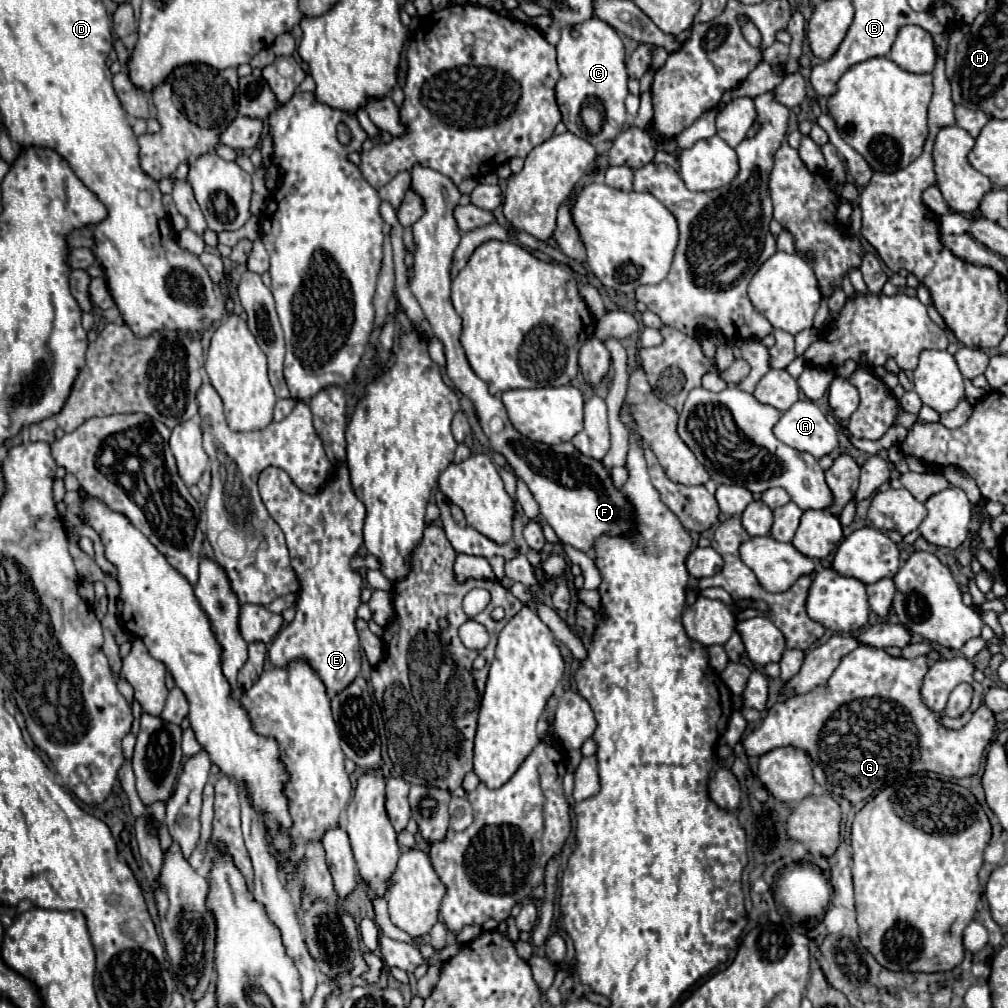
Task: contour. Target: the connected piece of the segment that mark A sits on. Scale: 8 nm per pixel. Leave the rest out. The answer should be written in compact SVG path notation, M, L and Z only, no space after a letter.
M810 399L796 401L788 411L784 411L780 421L774 425L774 435L782 443L806 451L816 459L834 453L838 447L836 427Z

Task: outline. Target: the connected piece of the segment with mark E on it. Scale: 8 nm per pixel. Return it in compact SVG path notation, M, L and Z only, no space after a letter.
M346 463L336 465L332 477L318 495L308 495L292 483L286 471L268 467L258 479L260 497L270 517L280 525L292 557L292 567L300 579L296 617L272 641L268 661L284 669L292 661L306 661L326 687L328 697L346 689L358 675L362 655L354 627L360 605L362 577L350 569L350 559L362 545L362 525L366 509L352 491Z

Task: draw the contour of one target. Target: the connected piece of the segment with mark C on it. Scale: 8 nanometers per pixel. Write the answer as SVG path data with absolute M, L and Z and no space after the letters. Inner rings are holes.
M592 17L580 25L564 27L562 37L556 45L558 49L558 67L562 71L562 77L556 85L556 99L562 111L562 121L566 123L568 131L576 133L578 137L588 139L592 145L598 145L602 141L614 139L626 121L626 109L624 99L628 95L626 81L626 65L624 65L624 43L618 37L618 33L598 17ZM588 99L598 99L598 107L602 107L602 125L598 133L590 133L580 119L582 105L588 103Z

